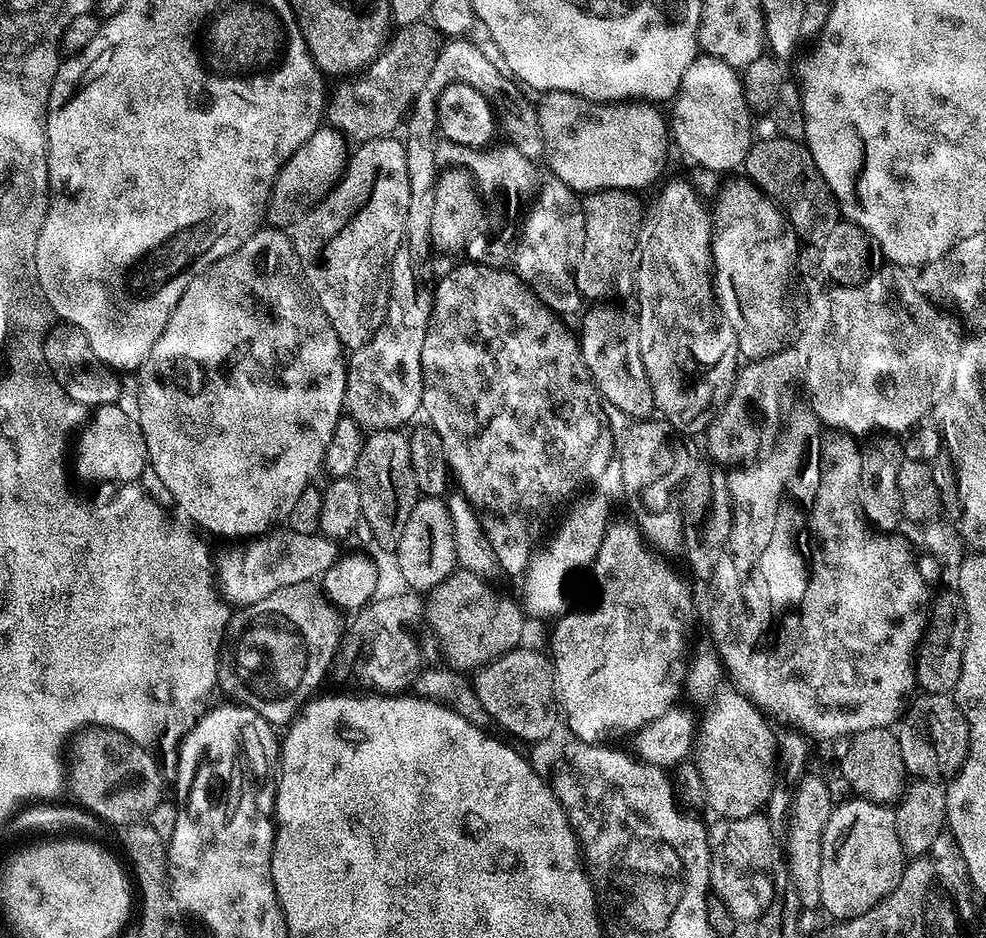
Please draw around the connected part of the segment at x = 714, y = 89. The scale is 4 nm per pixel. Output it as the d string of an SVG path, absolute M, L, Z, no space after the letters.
M697 55L696 60L690 62L690 70L682 74L680 89L670 107L671 139L675 147L677 144L693 160L691 163L695 167L732 174L735 168L737 171L743 165L754 143L754 116L744 97L742 76L737 69L726 66L726 62L713 56Z

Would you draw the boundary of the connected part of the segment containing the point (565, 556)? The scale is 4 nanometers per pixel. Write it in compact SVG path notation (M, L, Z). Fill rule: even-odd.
M581 495L581 500L569 510L568 517L561 522L560 529L549 538L548 544L541 543L528 559L528 567L522 573L522 608L529 617L559 617L566 608L564 587L568 584L568 575L579 568L587 569L598 554L598 546L602 546L602 538L610 526L608 500L604 496L583 496Z

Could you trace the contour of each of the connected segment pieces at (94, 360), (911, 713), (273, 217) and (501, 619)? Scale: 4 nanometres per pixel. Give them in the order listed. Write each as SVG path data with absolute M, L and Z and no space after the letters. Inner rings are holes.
M56 322L49 327L48 335L44 337L44 361L48 372L62 386L62 390L75 404L84 405L85 409L95 410L115 404L121 398L120 380L117 369L112 368L94 350L90 350L90 342L86 342L86 334L73 324Z
M933 692L917 695L905 707L895 734L902 750L904 771L917 781L932 784L947 782L964 765L968 753L968 723L951 695L943 696Z
M331 126L316 128L314 134L310 134L310 138L302 142L298 150L294 150L292 157L284 163L282 170L276 176L272 187L272 199L269 201L267 223L273 229L288 230L303 220L317 204L323 201L344 175L349 155L349 141L338 129Z
M457 570L452 575L447 576L441 584L434 586L423 601L423 623L428 623L429 630L436 635L436 644L440 647L441 654L448 659L446 661L447 667L457 673L475 673L477 670L491 664L499 656L505 656L523 641L520 639L524 636L526 616L521 605L517 601L515 604L512 600L502 600L488 588L491 587L485 581L479 580L474 574Z

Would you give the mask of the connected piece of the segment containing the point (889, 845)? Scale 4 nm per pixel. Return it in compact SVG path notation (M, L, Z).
M859 798L833 807L822 834L820 908L828 911L836 922L866 914L866 910L878 906L898 886L905 863L891 807Z

